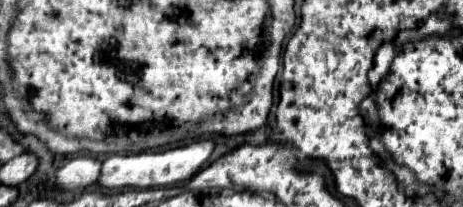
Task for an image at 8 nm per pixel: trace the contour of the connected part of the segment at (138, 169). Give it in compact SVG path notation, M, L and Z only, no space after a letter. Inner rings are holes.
M197 141L187 147L169 149L163 153L139 153L139 155L111 155L101 165L101 175L97 183L105 189L121 189L121 187L139 187L139 189L151 189L151 187L165 187L173 183L181 183L191 179L199 167L209 159L213 153L211 141Z

